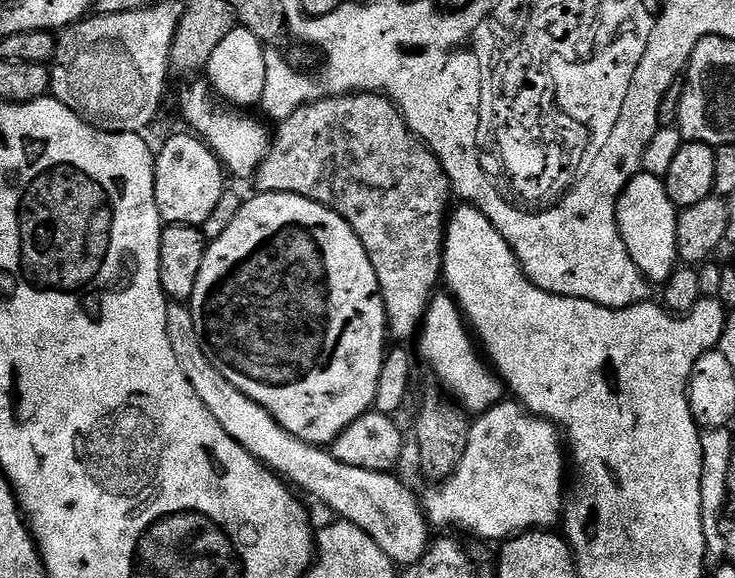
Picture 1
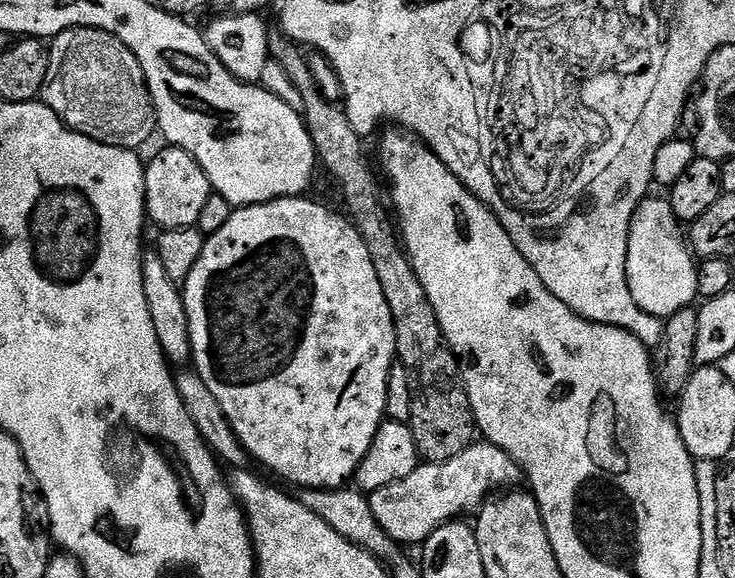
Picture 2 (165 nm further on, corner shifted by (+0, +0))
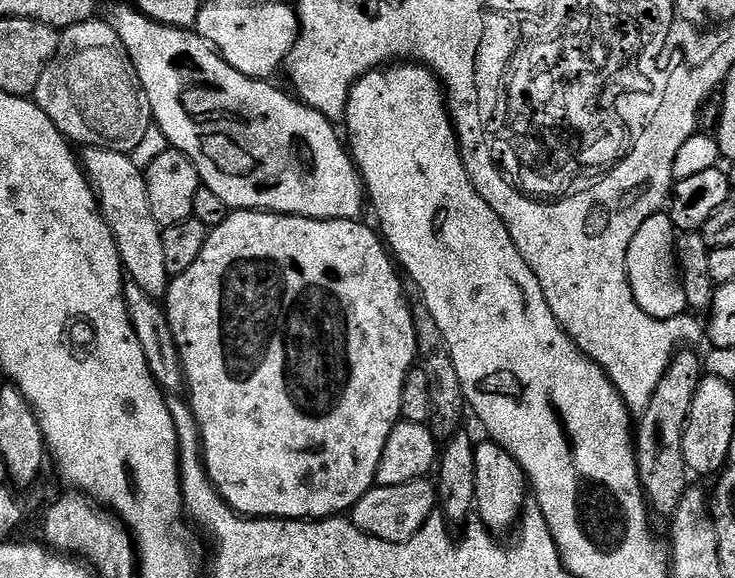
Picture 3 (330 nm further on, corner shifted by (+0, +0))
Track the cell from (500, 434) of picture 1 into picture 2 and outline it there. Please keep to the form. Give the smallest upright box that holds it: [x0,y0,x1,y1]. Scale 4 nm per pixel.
[368,442,521,546]

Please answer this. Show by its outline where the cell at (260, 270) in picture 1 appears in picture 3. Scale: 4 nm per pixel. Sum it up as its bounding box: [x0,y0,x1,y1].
[166,210,418,520]

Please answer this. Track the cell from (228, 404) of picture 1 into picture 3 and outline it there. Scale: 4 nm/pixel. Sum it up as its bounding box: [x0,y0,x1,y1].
[82,148,170,297]

